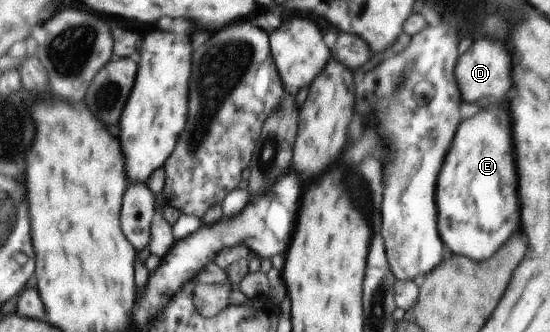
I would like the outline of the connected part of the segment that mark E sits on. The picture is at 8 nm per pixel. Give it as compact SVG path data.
M500 106L480 110L458 126L454 150L438 172L436 188L437 226L442 226L441 241L452 254L474 260L490 258L518 230L520 208L510 140L508 114Z

